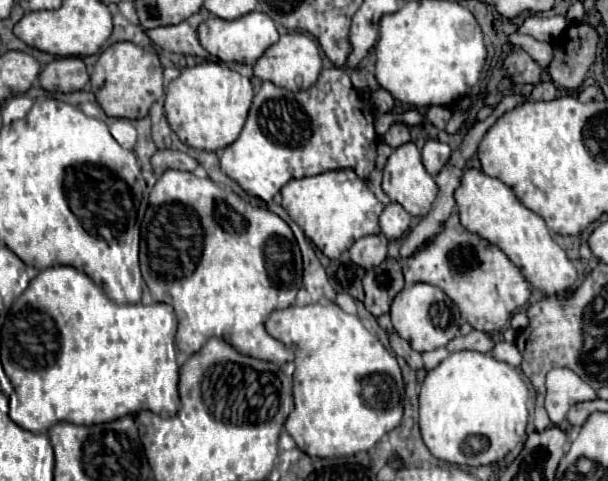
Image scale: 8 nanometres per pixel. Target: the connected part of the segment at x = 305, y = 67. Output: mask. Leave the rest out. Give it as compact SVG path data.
M294 32L280 35L280 41L266 49L266 53L254 65L254 75L262 81L272 81L274 85L280 85L284 89L304 91L318 81L320 69L322 69L322 57L316 41L309 34Z

